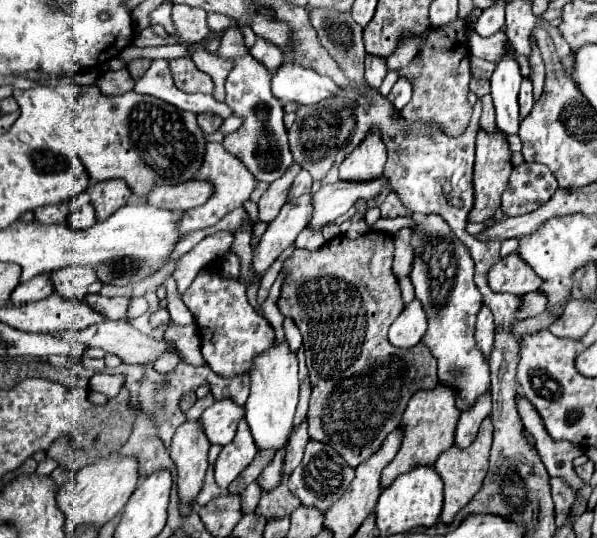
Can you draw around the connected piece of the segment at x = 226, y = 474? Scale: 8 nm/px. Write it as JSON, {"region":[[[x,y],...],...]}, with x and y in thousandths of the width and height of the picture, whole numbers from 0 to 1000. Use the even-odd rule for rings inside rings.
{"region":[[[404,781],[390,822],[374,829],[374,836],[360,859],[360,881],[363,881],[367,907],[380,911],[380,903],[400,885],[400,877],[407,877],[420,862],[427,844],[430,844],[427,818],[417,803],[414,784]]]}

